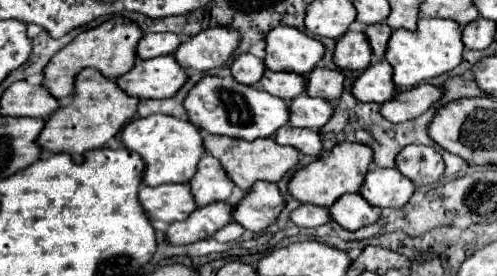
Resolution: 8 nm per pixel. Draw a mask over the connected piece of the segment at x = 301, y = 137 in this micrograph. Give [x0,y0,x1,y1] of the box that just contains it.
[276,124,322,156]

